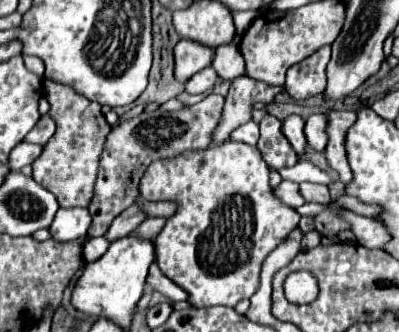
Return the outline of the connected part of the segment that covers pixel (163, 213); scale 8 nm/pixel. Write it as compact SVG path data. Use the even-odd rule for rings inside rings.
M169 201L141 202L145 213L149 217L171 217L177 210L177 204Z

